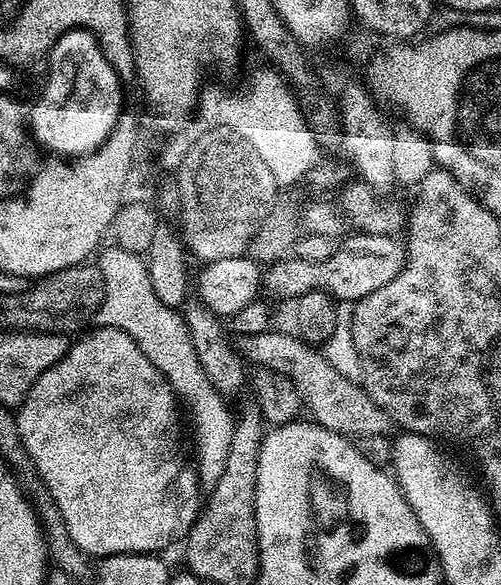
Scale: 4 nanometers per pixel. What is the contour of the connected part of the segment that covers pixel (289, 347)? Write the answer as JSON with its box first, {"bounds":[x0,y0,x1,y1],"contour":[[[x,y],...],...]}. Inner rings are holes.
{"bounds":[237,327,394,439],"contour":[[[271,327],[263,335],[237,337],[237,352],[250,366],[287,375],[287,379],[295,383],[295,391],[299,391],[302,406],[308,412],[310,409],[312,420],[327,427],[327,431],[335,431],[350,439],[388,434],[394,428],[392,419],[369,398],[364,387],[351,379],[343,379],[343,375],[327,363],[324,352],[317,350],[316,353],[310,342],[293,333],[280,333],[277,327]]]}

